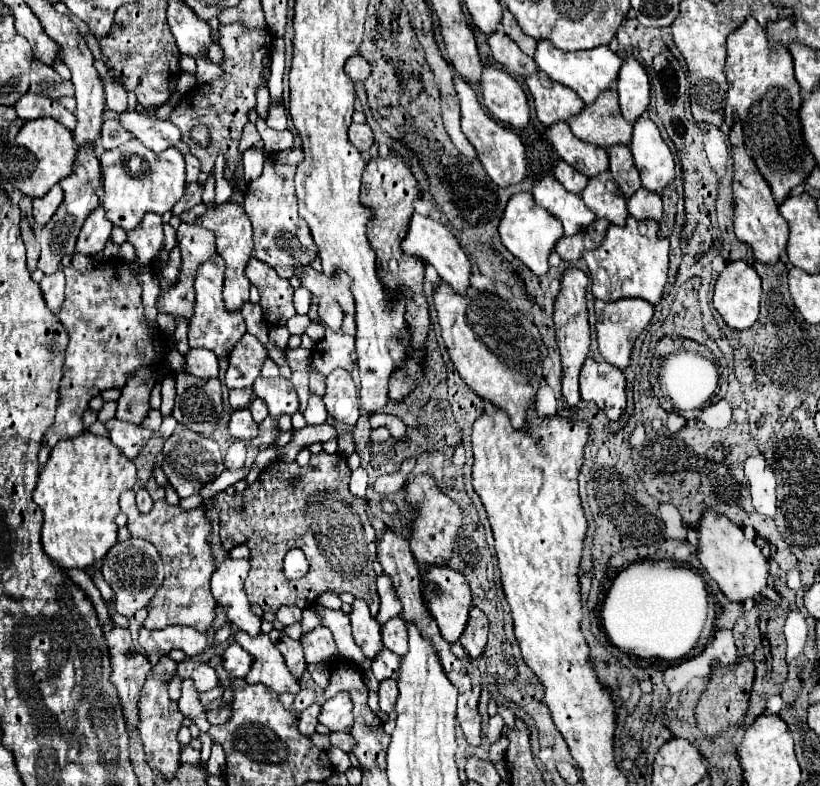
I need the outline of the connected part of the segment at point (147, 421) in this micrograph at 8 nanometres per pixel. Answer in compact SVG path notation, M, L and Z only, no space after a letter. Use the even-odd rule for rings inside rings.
M150 410L148 416L142 420L140 426L150 428L150 430L156 432L156 430L160 430L160 424L162 424L162 414L160 414L160 410Z

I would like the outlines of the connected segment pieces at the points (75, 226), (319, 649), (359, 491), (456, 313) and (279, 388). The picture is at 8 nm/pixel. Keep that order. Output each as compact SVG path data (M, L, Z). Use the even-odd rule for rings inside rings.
M92 146L80 148L78 154L76 154L76 160L78 160L78 166L74 166L74 172L68 178L62 178L62 182L60 182L60 188L64 190L62 206L58 208L58 212L54 212L54 216L42 228L42 234L40 234L42 256L38 260L38 270L42 270L46 276L54 274L60 268L60 260L64 256L72 256L78 232L82 228L82 222L100 204L100 198L96 196L96 190L102 186L102 170L100 170L98 158L94 154L94 148Z
M324 626L314 628L308 634L302 634L300 644L302 644L302 650L304 650L304 656L306 656L308 664L330 662L338 654L332 632L328 628L324 628Z
M356 468L352 472L352 478L350 478L350 492L356 496L356 498L366 498L366 470L364 468Z
M442 282L432 294L444 344L460 378L480 398L506 410L514 428L524 428L526 408L536 400L538 382L544 374L542 362L546 358L546 346L542 344L538 328L528 322L524 312L512 308L494 292L470 286L466 296L462 296Z
M258 378L254 382L254 394L262 398L268 406L272 418L280 418L282 414L298 412L298 394L290 380L284 378Z

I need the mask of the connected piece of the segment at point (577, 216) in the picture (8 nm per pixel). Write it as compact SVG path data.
M552 176L536 182L532 188L532 196L542 208L546 208L550 214L554 214L564 224L566 236L574 236L582 232L596 218L596 214L584 204L580 196L566 192L564 186Z

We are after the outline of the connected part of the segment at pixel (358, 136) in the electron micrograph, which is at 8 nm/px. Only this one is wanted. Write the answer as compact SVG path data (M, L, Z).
M352 124L348 130L350 142L360 150L360 152L368 152L374 144L374 134L370 130L368 124Z

